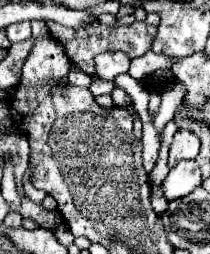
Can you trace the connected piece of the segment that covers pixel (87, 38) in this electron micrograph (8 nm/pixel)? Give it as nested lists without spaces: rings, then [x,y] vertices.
[[[46,22],[48,30],[50,30],[50,36],[58,42],[62,42],[64,46],[64,52],[66,56],[70,58],[70,68],[72,70],[80,70],[88,76],[94,76],[94,68],[96,68],[96,62],[94,62],[94,56],[96,54],[102,54],[102,52],[124,52],[128,54],[130,60],[146,54],[152,46],[152,40],[156,36],[156,26],[150,26],[146,22],[134,22],[132,26],[106,26],[106,24],[100,24],[100,22],[94,22],[92,26],[80,26],[80,30],[76,28],[66,28],[66,26],[60,26],[56,22]]]

